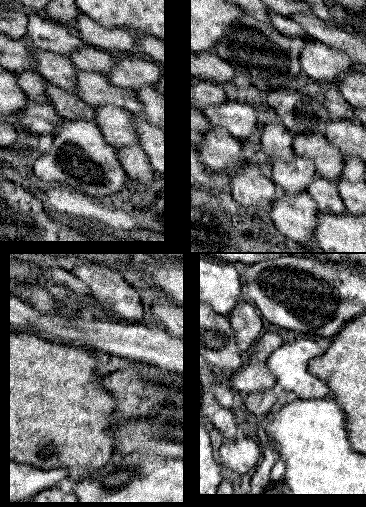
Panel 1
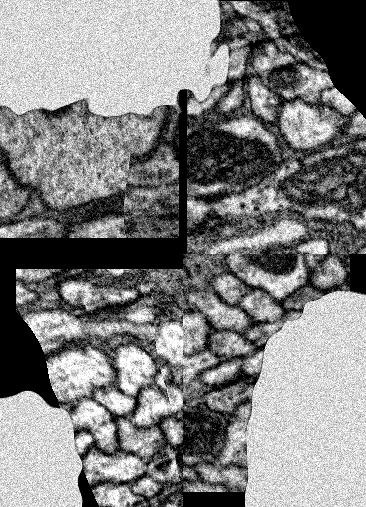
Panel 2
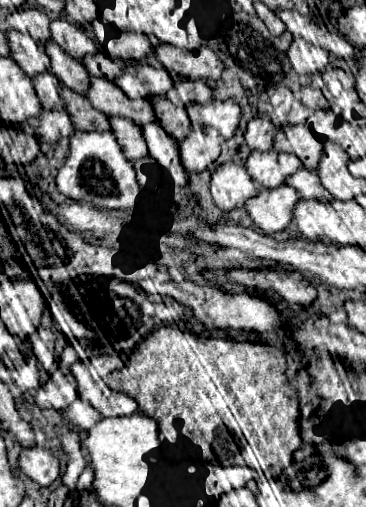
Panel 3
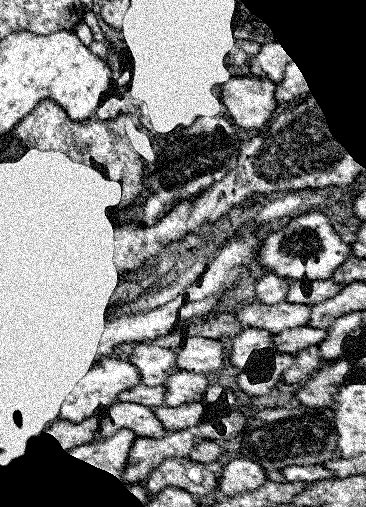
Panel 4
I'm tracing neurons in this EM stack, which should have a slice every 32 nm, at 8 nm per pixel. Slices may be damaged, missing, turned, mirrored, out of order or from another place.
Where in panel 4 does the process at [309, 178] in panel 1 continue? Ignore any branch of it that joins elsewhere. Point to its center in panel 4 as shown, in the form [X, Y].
[183, 386]

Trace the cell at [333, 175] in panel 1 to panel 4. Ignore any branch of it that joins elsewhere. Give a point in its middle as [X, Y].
[193, 414]

